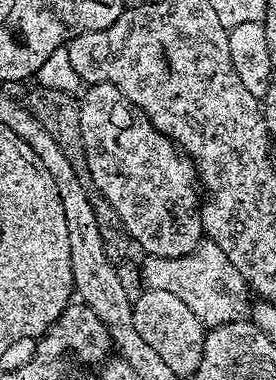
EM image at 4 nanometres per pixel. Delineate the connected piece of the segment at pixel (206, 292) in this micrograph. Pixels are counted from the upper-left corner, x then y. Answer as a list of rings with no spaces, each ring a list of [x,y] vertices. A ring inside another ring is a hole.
[[[202,239],[190,256],[181,258],[163,258],[165,264],[171,264],[171,268],[165,268],[163,282],[155,284],[153,290],[169,290],[193,310],[195,317],[208,329],[220,328],[222,324],[231,324],[235,320],[244,319],[249,312],[249,289],[247,279],[240,274],[237,266],[225,258],[225,250],[217,246],[217,242]]]

